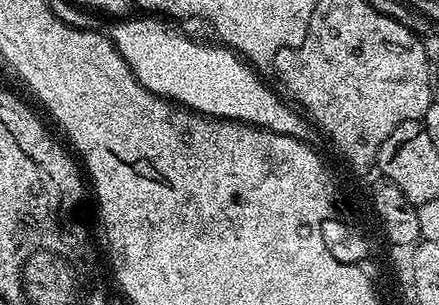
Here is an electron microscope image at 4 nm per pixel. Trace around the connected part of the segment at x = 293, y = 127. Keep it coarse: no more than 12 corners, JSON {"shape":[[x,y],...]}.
{"shape":[[161,18],[108,36],[148,91],[209,117],[309,138],[231,48]]}

